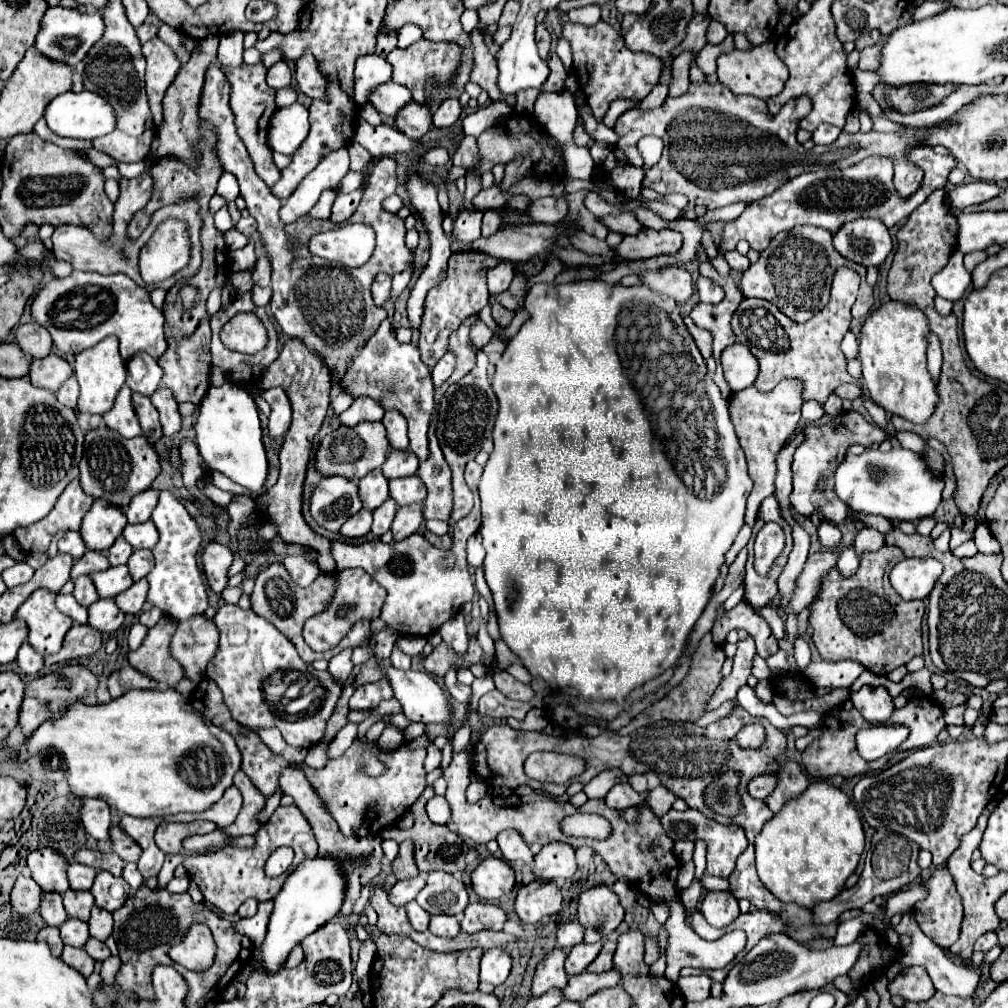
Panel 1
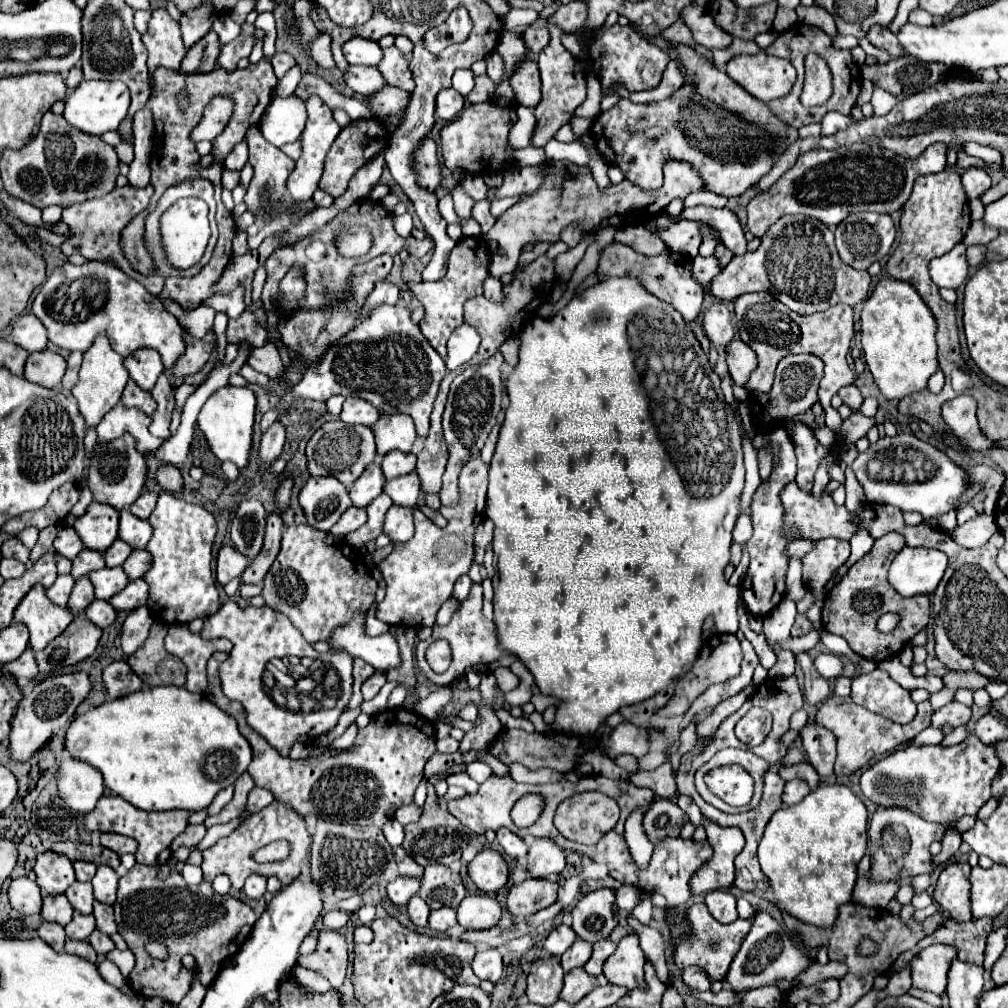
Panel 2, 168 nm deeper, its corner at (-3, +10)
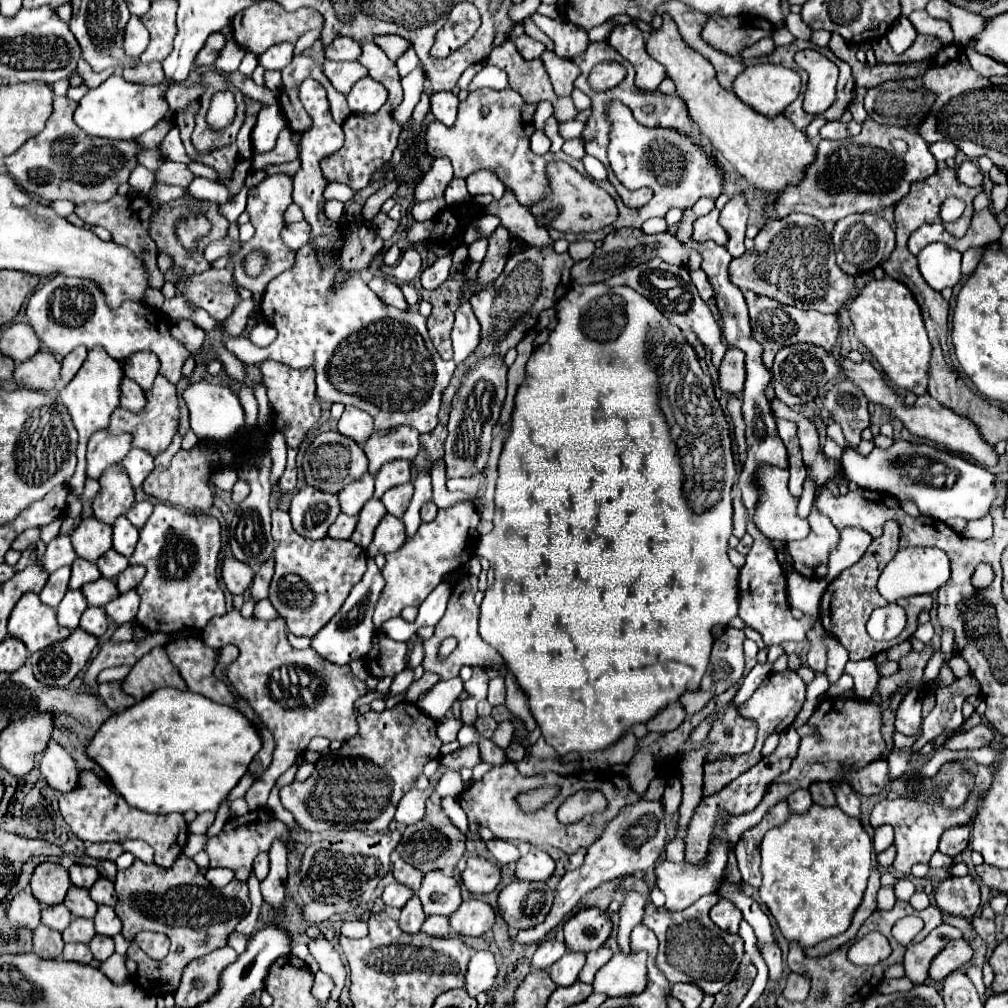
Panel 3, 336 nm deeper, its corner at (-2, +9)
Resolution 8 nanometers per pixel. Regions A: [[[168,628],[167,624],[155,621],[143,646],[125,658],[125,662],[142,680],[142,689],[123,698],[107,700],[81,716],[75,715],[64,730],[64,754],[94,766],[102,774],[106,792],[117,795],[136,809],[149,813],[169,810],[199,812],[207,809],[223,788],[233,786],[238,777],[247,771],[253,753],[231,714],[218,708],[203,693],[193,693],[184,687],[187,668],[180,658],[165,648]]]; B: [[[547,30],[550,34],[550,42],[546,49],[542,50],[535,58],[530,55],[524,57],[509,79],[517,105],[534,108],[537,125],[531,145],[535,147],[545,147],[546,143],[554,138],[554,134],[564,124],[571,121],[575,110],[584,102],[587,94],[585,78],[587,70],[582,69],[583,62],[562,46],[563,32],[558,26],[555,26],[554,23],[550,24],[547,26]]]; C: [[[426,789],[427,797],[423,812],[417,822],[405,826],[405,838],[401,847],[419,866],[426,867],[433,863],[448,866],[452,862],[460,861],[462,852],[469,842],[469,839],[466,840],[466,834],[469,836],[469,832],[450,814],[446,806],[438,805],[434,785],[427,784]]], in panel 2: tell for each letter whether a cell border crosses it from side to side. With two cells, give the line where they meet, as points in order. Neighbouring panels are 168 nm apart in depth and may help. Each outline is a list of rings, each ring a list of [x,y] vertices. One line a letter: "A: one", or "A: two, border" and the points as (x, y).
A: two, border (144, 686), (173, 684), (183, 687)
B: two, border (535, 57), (540, 77), (540, 100), (534, 107)
C: one

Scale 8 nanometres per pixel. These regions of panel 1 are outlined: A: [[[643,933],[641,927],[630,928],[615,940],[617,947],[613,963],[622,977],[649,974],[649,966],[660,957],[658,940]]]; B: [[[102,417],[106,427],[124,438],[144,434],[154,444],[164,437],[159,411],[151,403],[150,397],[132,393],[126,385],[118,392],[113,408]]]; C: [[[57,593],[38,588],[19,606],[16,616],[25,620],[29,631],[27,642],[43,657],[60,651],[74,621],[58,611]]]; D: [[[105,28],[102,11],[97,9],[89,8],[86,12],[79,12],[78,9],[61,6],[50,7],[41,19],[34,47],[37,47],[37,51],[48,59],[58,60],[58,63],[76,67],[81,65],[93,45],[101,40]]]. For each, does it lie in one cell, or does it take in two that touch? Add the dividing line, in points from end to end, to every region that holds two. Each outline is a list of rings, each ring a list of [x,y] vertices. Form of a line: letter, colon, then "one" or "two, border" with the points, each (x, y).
A: two, border (646, 936), (643, 960), (648, 966)
B: two, border (132, 393), (133, 410), (136, 413), (143, 433)
C: one
D: one

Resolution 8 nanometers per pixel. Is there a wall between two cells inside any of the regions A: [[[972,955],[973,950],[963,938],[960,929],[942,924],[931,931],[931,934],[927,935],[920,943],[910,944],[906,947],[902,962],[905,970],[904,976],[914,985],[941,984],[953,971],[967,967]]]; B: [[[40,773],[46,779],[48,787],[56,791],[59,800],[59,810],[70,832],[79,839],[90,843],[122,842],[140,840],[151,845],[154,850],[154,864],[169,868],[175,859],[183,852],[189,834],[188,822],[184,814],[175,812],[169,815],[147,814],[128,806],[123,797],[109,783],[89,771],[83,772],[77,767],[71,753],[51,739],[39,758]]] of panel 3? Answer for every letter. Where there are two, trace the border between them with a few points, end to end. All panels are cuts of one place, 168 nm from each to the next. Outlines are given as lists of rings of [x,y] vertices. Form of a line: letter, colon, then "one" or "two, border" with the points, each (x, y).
A: two, border (962, 938), (951, 938), (934, 955), (927, 968), (928, 982)
B: two, border (81, 771), (78, 777), (80, 784), (77, 788), (58, 794)

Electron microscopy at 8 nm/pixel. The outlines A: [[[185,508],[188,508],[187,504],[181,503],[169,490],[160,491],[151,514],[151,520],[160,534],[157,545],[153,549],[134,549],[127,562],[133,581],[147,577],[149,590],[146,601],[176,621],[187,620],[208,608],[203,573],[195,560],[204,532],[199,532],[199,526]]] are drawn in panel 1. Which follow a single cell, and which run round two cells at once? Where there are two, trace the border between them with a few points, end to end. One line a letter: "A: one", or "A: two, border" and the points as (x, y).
A: two, border (152, 549), (154, 563), (153, 567), (146, 574), (147, 576)

